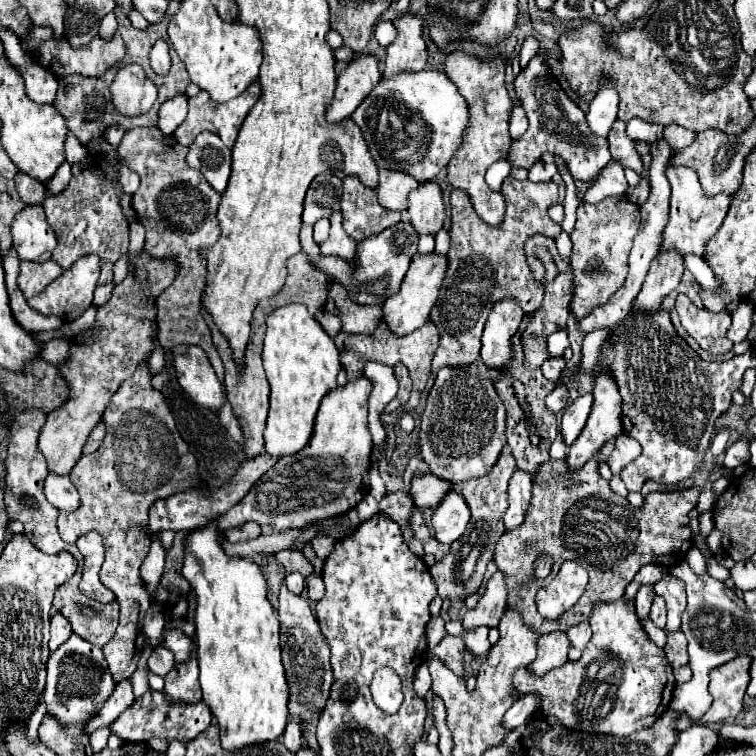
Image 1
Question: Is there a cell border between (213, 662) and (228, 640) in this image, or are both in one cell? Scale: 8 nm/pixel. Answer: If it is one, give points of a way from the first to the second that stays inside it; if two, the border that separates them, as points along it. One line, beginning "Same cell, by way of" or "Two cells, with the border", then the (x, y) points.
Same cell, by way of (219, 652)

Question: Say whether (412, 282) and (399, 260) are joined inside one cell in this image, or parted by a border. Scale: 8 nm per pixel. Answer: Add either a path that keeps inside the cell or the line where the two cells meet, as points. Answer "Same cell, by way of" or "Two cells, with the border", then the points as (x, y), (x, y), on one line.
Two cells, with the border (380, 305), (385, 300), (388, 300), (389, 296), (394, 296), (399, 291), (399, 286), (402, 284), (403, 278), (411, 265), (411, 260), (417, 253)

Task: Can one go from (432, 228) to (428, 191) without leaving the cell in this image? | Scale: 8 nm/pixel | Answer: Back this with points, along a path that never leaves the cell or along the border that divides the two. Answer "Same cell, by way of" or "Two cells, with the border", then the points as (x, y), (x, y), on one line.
Same cell, by way of (431, 210)

